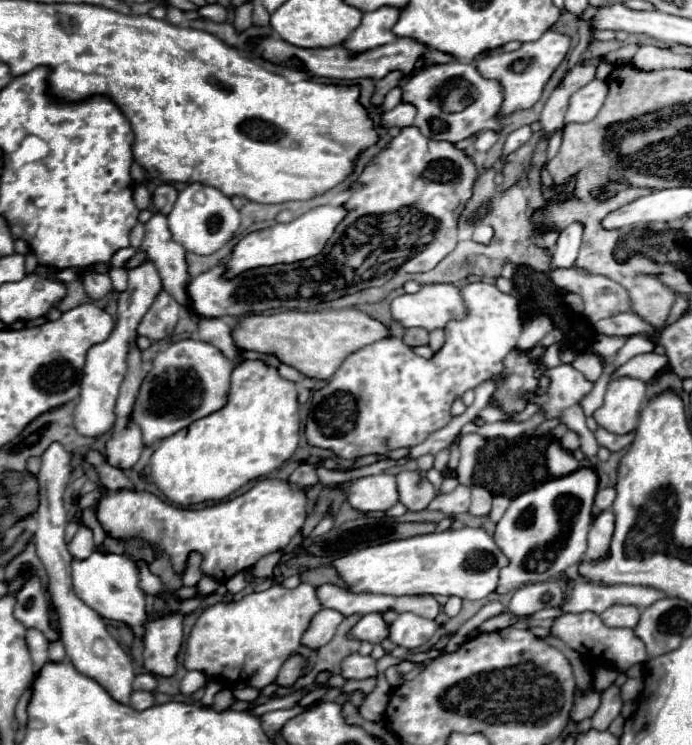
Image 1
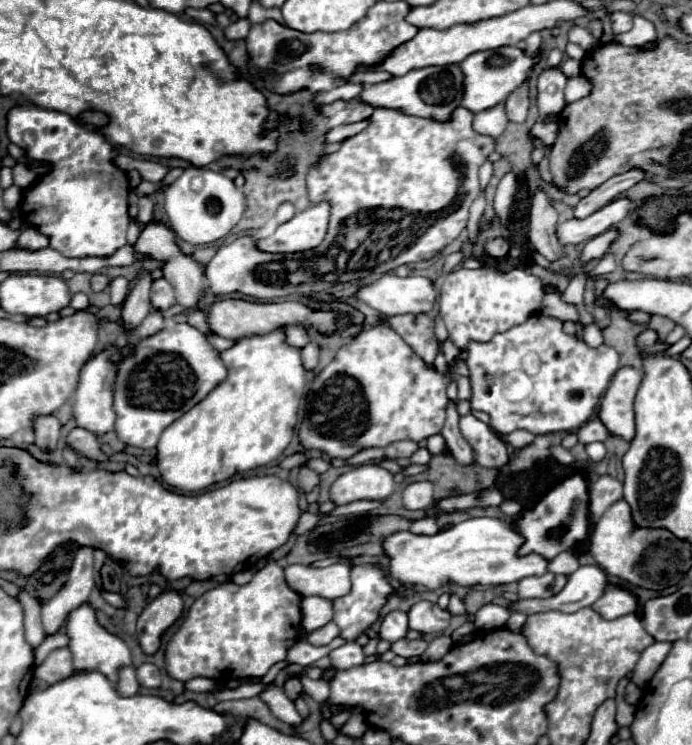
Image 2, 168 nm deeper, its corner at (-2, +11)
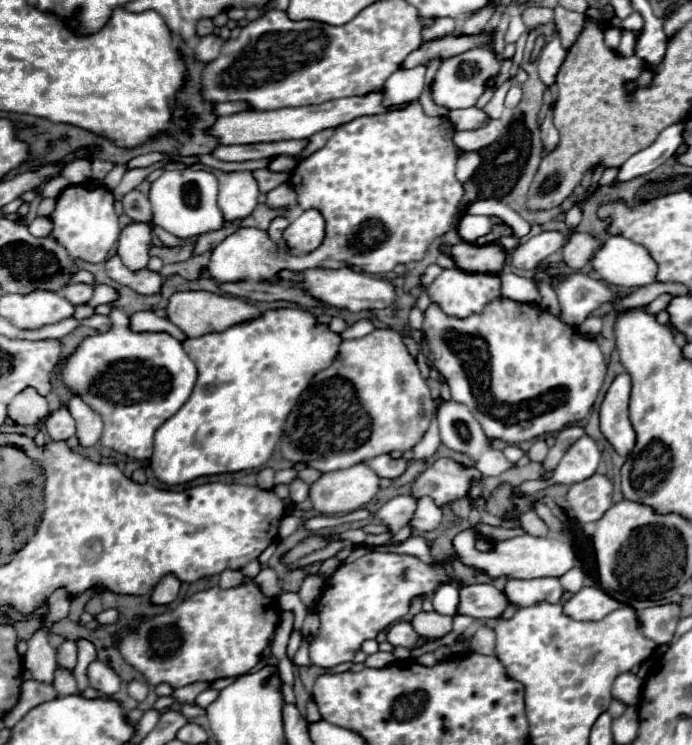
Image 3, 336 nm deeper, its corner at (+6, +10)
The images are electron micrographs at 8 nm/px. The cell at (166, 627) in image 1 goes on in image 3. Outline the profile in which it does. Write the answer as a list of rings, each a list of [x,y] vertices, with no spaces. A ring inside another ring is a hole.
[[[165,575],[159,585],[153,589],[153,595],[151,595],[151,601],[153,603],[169,603],[169,601],[175,601],[177,593],[179,593],[179,587],[181,587],[181,581],[173,575]]]

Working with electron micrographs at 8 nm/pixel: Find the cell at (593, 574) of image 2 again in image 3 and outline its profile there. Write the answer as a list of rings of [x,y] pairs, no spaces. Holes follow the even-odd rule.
[[[467,585],[459,589],[457,615],[469,615],[473,619],[499,617],[505,611],[507,597],[493,585]]]

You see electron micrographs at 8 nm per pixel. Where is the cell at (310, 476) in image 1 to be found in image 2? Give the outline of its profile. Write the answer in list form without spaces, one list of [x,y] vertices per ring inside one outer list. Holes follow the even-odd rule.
[[[301,466],[301,470],[299,470],[299,486],[305,490],[305,492],[309,492],[313,486],[317,486],[319,484],[319,474],[315,472],[315,470],[311,470],[311,468],[307,468],[307,466]]]

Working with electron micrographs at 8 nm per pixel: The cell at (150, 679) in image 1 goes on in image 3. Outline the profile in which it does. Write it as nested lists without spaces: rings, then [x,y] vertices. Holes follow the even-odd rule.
[[[131,681],[131,683],[127,685],[127,691],[129,691],[129,695],[131,695],[135,701],[143,701],[143,699],[147,697],[147,685],[141,683],[141,681]]]

